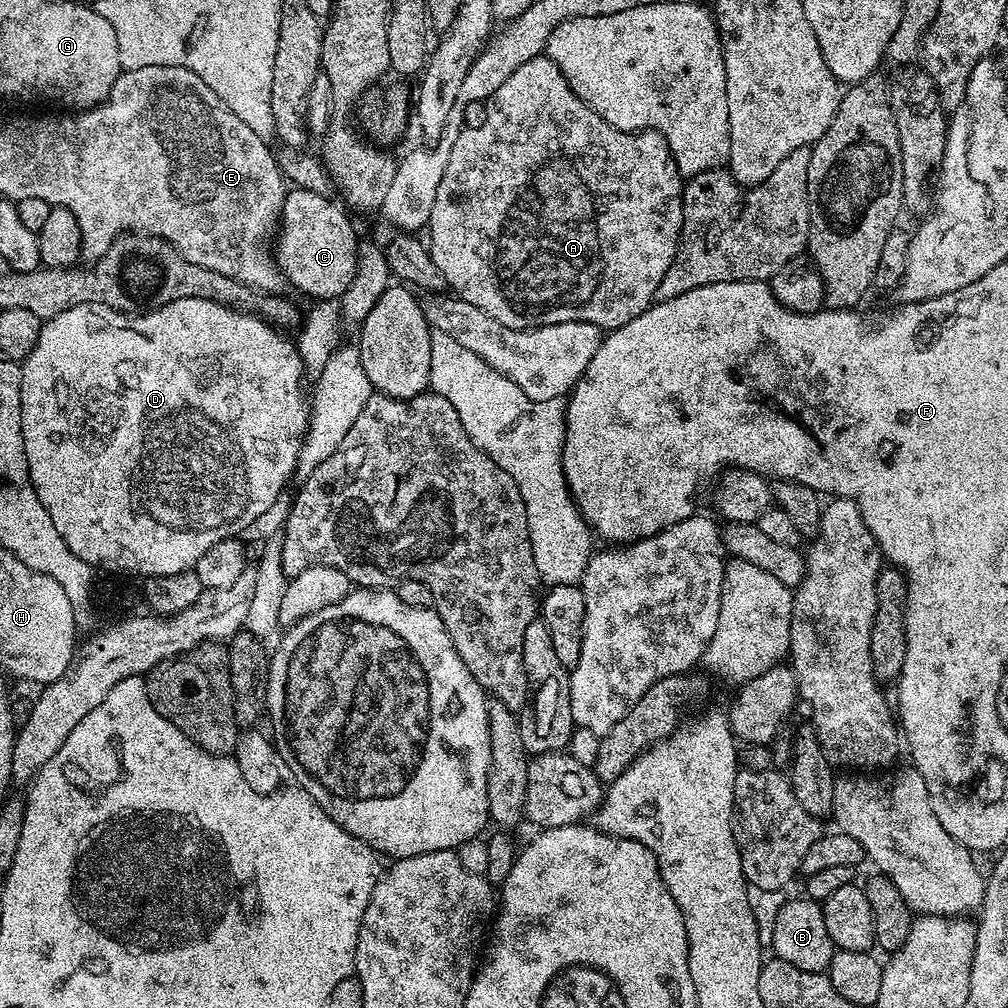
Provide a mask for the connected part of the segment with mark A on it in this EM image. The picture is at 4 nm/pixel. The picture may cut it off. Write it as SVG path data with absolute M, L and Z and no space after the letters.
M548 54L534 57L530 62L526 62L526 66L518 66L518 70L514 70L514 74L510 74L506 78L506 82L502 82L502 86L498 86L498 90L491 100L487 101L487 105L488 112L492 116L492 204L482 204L484 208L480 206L480 208L474 208L472 212L454 212L454 202L452 204L448 202L448 196L450 196L452 188L450 188L450 182L446 182L448 186L438 188L438 195L434 197L434 210L430 210L430 218L428 219L428 227L426 229L426 236L429 236L427 236L428 252L434 258L434 266L438 266L438 270L442 270L442 278L445 285L459 299L470 302L470 306L478 306L478 310L490 314L490 318L494 318L494 322L502 322L502 326L510 326L511 328L539 328L542 324L557 324L558 322L590 322L594 326L601 328L601 330L611 330L626 326L626 322L638 318L638 314L642 314L646 309L651 308L656 300L658 282L662 282L666 270L670 270L670 262L674 262L676 257L676 251L680 245L680 231L684 221L685 181L682 179L678 166L674 162L672 151L664 135L651 130L623 132L614 126L610 126L610 122L606 122L597 112L590 110L590 106L586 106L586 102L582 102L582 98L578 98L578 94L574 94L574 90L566 82L562 70L552 61L551 55Z

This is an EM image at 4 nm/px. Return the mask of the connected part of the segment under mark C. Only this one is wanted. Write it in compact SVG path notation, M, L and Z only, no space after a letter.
M293 187L285 195L278 217L276 248L274 240L276 265L285 281L316 300L335 301L343 296L350 282L354 282L360 257L361 241L356 240L356 228L347 216L349 213L332 199L331 195L323 196L305 188Z

